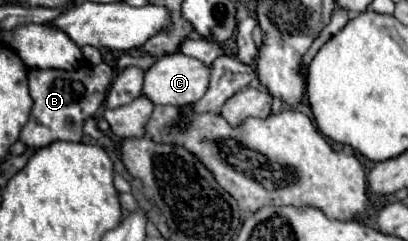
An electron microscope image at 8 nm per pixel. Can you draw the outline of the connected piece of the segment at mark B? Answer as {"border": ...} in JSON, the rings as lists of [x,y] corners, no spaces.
{"border":[[[105,62],[95,66],[81,66],[77,70],[29,70],[29,94],[33,98],[33,108],[29,122],[21,128],[19,140],[23,144],[33,144],[35,148],[49,146],[55,140],[81,142],[83,122],[99,112],[105,102],[107,88],[113,78],[113,68]]]}

